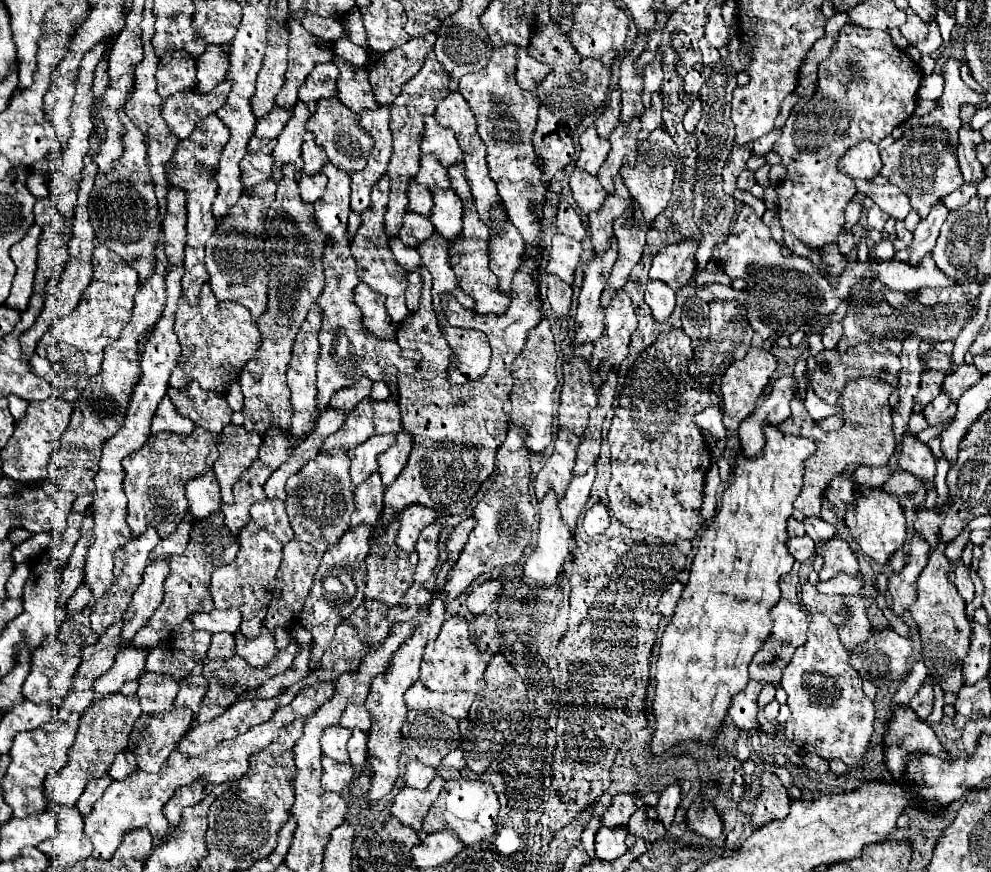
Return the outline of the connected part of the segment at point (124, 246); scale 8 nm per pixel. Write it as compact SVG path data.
M124 107L120 109L118 115L124 125L124 135L122 135L124 153L120 159L114 161L114 169L110 173L96 175L88 209L92 227L96 231L96 243L118 253L128 265L132 265L138 271L140 281L144 281L148 275L152 275L152 269L156 267L154 251L158 247L158 233L160 233L160 221L158 221L160 207L154 195L152 177L146 167L144 137L130 121L130 117L124 113Z

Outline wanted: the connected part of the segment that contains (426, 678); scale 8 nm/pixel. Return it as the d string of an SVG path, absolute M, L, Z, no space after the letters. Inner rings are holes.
M450 617L448 621L444 621L438 637L430 641L424 649L420 665L420 681L434 691L478 693L484 687L484 669L486 665L480 661L480 653L470 639L468 623L460 617Z

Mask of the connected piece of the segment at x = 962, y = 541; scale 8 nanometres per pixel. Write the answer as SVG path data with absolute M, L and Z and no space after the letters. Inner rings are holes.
M964 529L954 541L946 543L946 557L948 557L950 561L958 561L958 559L960 559L960 553L962 553L964 545L968 543L968 535L970 535L970 529Z

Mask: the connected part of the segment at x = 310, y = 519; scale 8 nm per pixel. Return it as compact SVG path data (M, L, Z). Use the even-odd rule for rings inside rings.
M332 449L328 455L318 455L308 461L300 473L292 475L286 483L286 511L290 527L294 531L292 541L284 547L284 559L276 575L276 587L272 591L272 605L268 607L264 625L270 631L274 627L290 627L312 589L312 579L320 567L322 555L328 545L336 543L348 529L348 521L354 509L354 495L350 491L350 461L344 449ZM330 509L330 513L326 511Z

